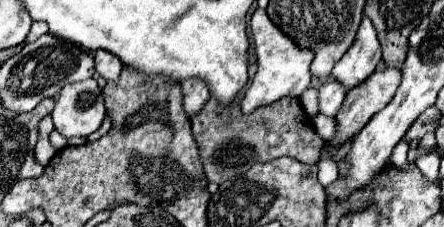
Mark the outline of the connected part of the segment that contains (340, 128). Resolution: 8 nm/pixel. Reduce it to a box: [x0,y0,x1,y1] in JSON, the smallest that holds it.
[325,67,401,147]

